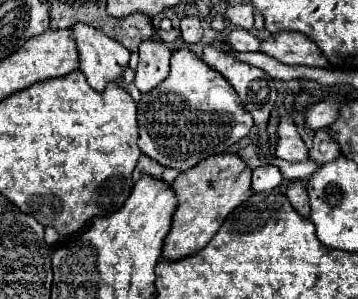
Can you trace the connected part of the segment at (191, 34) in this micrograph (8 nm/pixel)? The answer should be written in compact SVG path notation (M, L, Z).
M186 16L180 22L180 36L186 44L196 44L202 38L202 24L196 16Z

